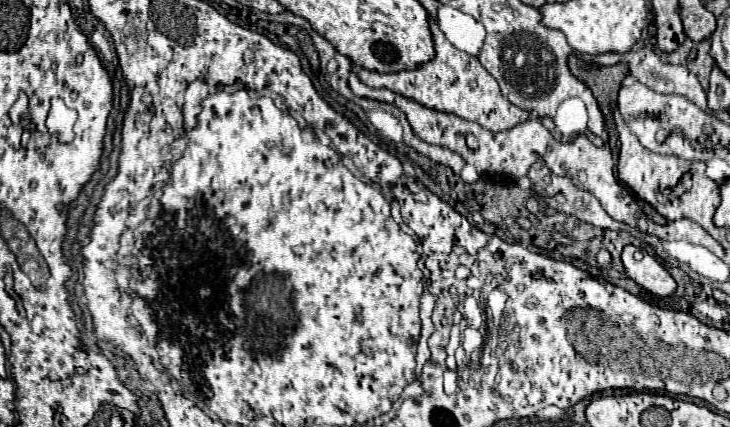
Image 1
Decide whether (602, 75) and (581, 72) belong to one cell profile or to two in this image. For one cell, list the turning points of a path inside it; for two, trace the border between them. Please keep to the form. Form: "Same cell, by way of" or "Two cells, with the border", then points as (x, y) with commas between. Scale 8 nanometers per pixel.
Same cell, by way of (591, 75)

